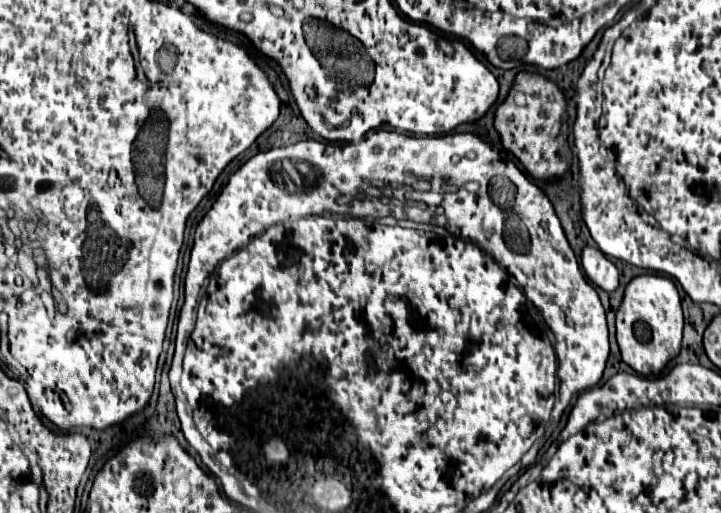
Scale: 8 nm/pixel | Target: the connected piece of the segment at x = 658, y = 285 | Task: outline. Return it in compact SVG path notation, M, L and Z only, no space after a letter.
M658 274L636 276L624 290L622 304L616 312L616 340L622 360L638 374L660 374L662 368L680 352L682 342L682 306L676 284Z

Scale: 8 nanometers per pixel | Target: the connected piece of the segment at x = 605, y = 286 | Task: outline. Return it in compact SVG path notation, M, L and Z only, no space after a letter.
M586 246L582 250L582 268L586 276L602 290L614 292L618 288L618 270L598 248Z

